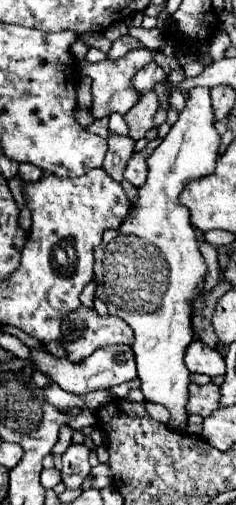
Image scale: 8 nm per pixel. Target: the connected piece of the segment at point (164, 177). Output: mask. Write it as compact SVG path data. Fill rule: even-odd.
M196 87L196 91L188 93L186 105L170 133L148 157L148 177L146 183L138 187L138 199L132 203L132 211L118 229L108 229L102 237L116 239L116 235L132 235L132 239L144 239L144 243L152 243L152 247L164 255L164 263L168 263L168 291L164 291L164 299L160 299L160 311L152 311L152 315L136 315L136 311L108 307L108 313L124 319L134 331L132 351L138 363L138 379L146 401L164 405L170 411L170 427L180 431L184 431L188 423L184 407L188 403L190 371L184 365L184 351L192 343L190 303L204 289L208 267L198 249L198 239L190 225L188 209L178 205L178 195L188 181L212 175L218 159L218 147L220 135L214 129L210 89Z

